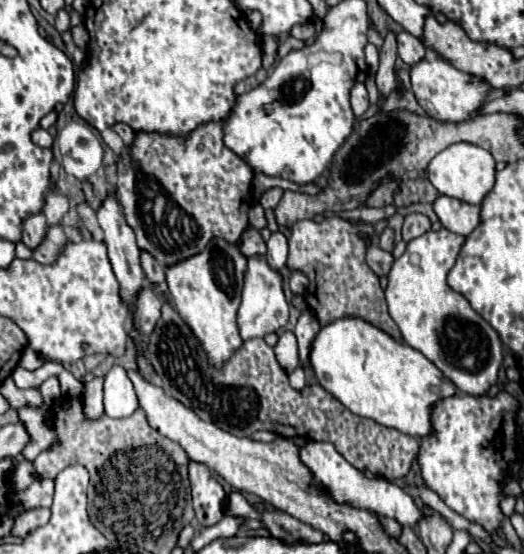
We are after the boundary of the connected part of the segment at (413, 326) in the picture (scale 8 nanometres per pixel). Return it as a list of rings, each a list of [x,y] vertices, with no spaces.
[[[441,228],[439,232],[425,232],[423,236],[413,238],[403,256],[397,258],[389,270],[389,282],[385,288],[385,300],[389,306],[389,314],[395,320],[395,324],[401,330],[401,336],[405,340],[405,344],[409,344],[411,348],[415,348],[417,352],[421,352],[427,360],[431,360],[445,378],[449,378],[459,392],[465,394],[483,394],[489,390],[491,384],[497,382],[497,372],[501,368],[501,360],[503,360],[503,342],[499,338],[499,334],[471,308],[469,300],[465,300],[465,296],[461,296],[459,292],[451,290],[447,286],[447,272],[453,268],[457,254],[463,246],[465,236],[449,232],[445,228]]]

